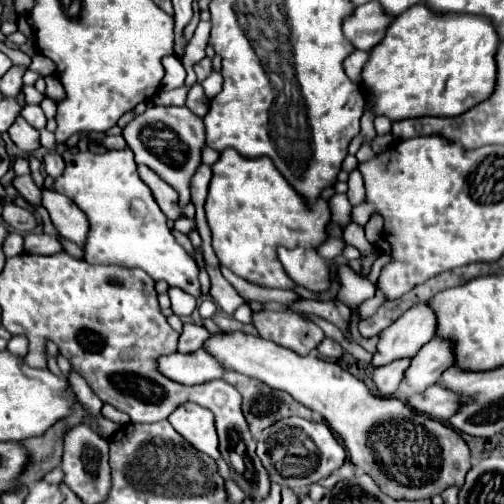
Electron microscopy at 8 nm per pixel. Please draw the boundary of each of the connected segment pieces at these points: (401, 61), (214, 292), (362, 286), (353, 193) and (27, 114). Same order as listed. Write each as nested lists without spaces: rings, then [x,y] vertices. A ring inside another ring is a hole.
[[[425,2],[415,4],[401,16],[393,20],[381,44],[377,44],[369,62],[363,68],[365,92],[373,98],[373,112],[389,116],[393,122],[419,116],[459,116],[469,108],[481,104],[493,94],[497,80],[495,52],[499,46],[499,36],[493,22],[487,16],[475,14],[445,14],[429,8]]]
[[[205,264],[205,270],[207,270],[209,278],[211,278],[211,290],[209,290],[209,294],[213,296],[213,300],[217,302],[217,305],[226,314],[233,316],[236,309],[245,303],[245,301],[235,288],[223,278],[223,274],[221,274],[219,268]]]
[[[339,265],[337,274],[341,285],[337,299],[348,307],[358,307],[375,295],[376,286],[361,275],[357,275],[347,265]]]
[[[357,168],[349,173],[347,184],[347,198],[349,198],[349,202],[351,202],[353,206],[355,206],[355,204],[361,204],[363,198],[365,198],[365,187],[361,173]]]
[[[25,106],[25,108],[23,108],[23,112],[21,112],[21,116],[23,116],[23,118],[25,118],[33,128],[37,128],[37,130],[45,128],[47,118],[45,118],[45,114],[43,114],[41,106]]]

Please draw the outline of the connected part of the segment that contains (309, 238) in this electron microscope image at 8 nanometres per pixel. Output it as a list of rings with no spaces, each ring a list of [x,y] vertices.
[[[225,148],[219,156],[219,160],[211,166],[213,178],[209,184],[209,196],[205,202],[205,214],[207,222],[213,234],[213,250],[221,262],[221,266],[227,266],[237,276],[267,288],[293,288],[295,284],[285,274],[283,266],[277,260],[277,248],[283,244],[287,248],[305,246],[305,248],[317,248],[327,238],[327,224],[329,224],[329,206],[325,200],[317,200],[317,204],[307,206],[307,202],[287,184],[287,180],[281,176],[281,172],[275,168],[275,164],[269,158],[245,158],[235,148]]]

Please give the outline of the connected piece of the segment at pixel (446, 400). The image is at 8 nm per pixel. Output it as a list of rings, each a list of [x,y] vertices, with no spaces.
[[[433,384],[425,392],[413,396],[409,400],[409,406],[419,414],[433,416],[441,422],[447,422],[449,416],[453,416],[453,412],[461,408],[461,400],[457,400],[457,392],[449,392],[447,388]]]

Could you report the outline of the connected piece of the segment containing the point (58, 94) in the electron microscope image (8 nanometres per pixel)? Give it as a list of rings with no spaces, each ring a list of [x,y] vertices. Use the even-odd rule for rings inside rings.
[[[47,76],[47,78],[45,78],[45,84],[47,84],[45,96],[47,96],[49,100],[53,100],[55,104],[59,104],[61,100],[65,100],[65,88],[63,88],[63,84],[57,80],[57,76]]]

